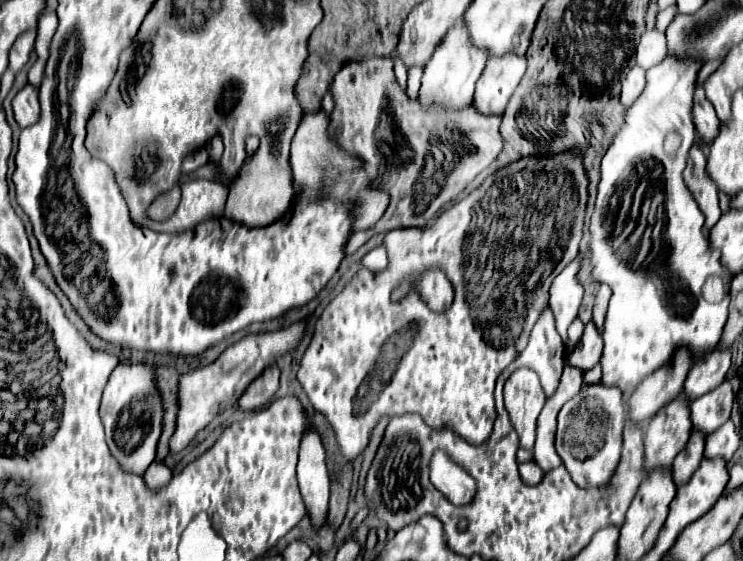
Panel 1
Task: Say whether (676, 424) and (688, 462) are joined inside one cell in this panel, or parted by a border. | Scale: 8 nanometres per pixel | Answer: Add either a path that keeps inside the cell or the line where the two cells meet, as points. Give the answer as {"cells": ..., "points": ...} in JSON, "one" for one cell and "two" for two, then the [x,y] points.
{"cells":"two","points":[[671,469],[675,458],[687,445],[692,429]]}

